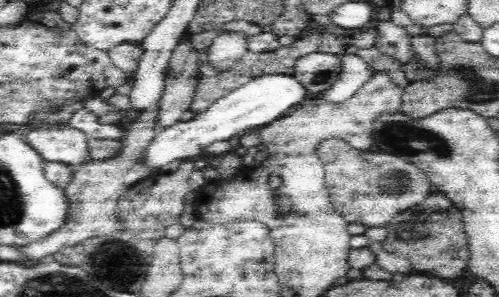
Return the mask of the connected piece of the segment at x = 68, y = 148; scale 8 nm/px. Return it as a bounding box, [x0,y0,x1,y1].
[21,127,91,167]

